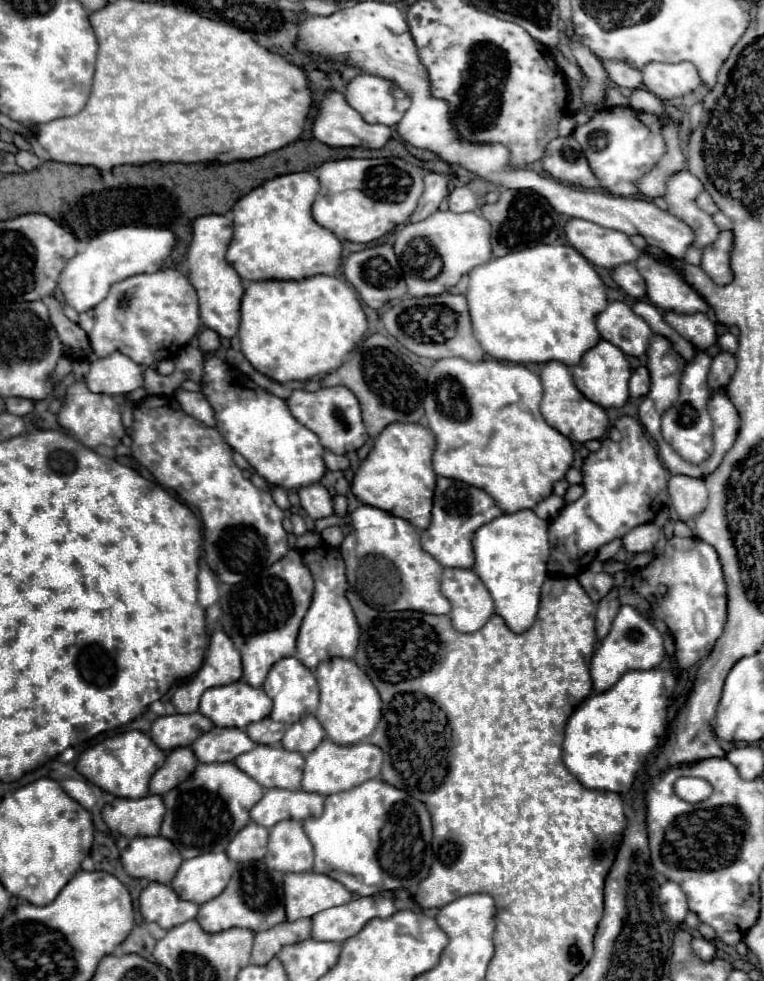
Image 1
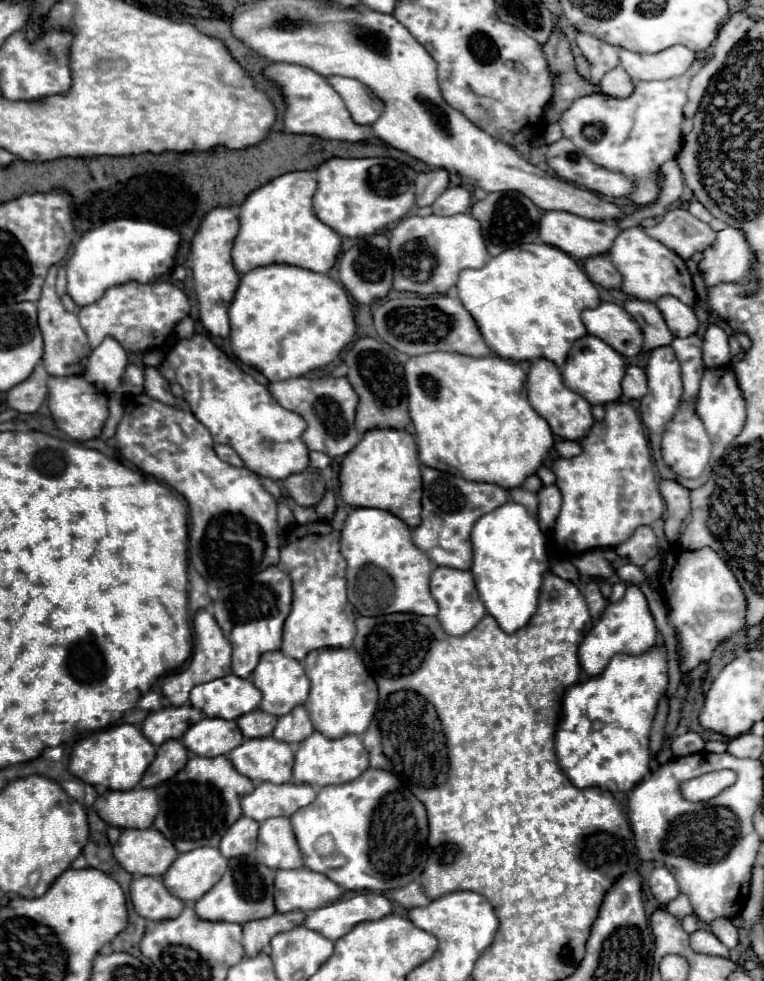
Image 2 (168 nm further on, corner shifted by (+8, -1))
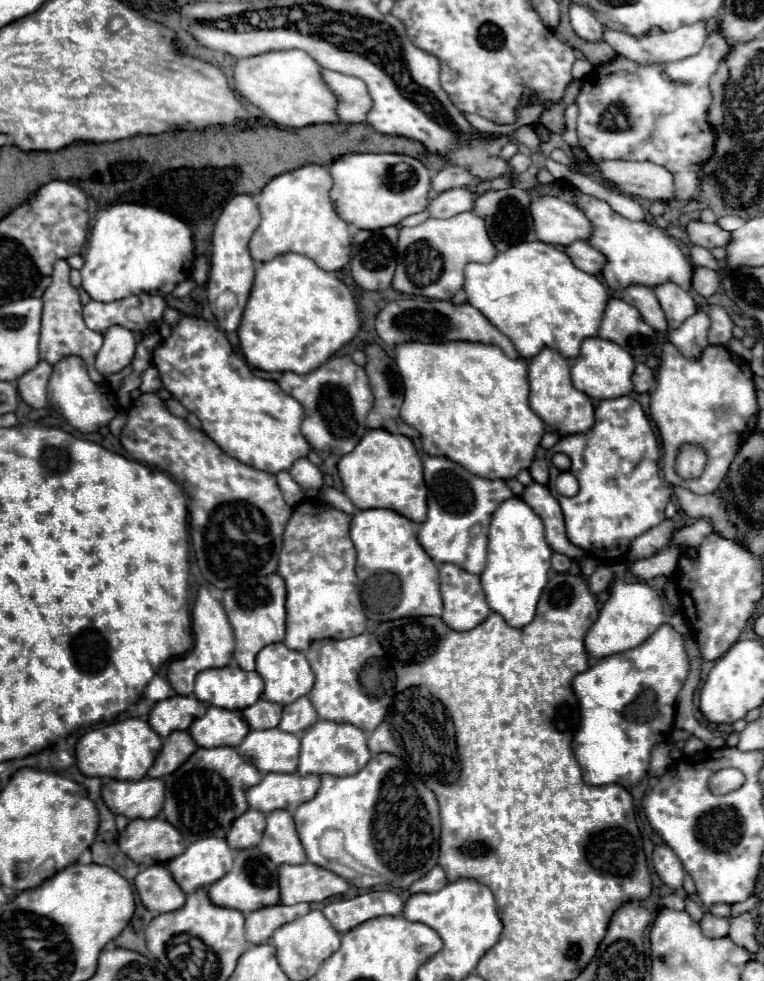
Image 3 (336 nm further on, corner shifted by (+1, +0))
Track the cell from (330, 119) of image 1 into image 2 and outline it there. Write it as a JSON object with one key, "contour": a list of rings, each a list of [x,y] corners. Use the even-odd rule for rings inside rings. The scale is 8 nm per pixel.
{"contour":[[[275,63],[269,69],[265,69],[265,75],[275,81],[287,99],[287,113],[285,113],[285,129],[289,133],[299,133],[299,135],[315,135],[321,139],[333,139],[333,141],[367,141],[373,137],[373,129],[369,125],[359,125],[351,119],[345,103],[337,95],[337,91],[329,85],[329,81],[301,65],[285,65],[285,63]]]}

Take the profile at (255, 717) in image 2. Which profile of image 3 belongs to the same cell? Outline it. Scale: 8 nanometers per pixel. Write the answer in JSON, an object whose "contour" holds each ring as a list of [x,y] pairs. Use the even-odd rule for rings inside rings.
{"contour":[[[264,698],[242,710],[250,728],[276,728],[280,722],[280,712],[282,712],[280,704],[268,702]]]}

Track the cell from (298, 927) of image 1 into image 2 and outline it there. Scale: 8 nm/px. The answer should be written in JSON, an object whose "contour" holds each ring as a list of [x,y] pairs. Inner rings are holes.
{"contour":[[[275,913],[273,917],[261,921],[249,921],[243,925],[243,947],[247,957],[255,957],[257,953],[265,951],[269,941],[277,933],[285,933],[285,929],[295,929],[303,925],[305,913]]]}

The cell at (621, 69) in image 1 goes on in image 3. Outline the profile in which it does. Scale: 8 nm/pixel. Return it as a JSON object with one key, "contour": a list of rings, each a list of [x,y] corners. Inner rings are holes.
{"contour":[[[572,2],[568,14],[570,14],[570,24],[572,24],[574,32],[576,32],[580,38],[590,40],[590,42],[602,40],[600,28],[604,28],[604,26],[594,18],[594,14],[592,14],[586,6]]]}

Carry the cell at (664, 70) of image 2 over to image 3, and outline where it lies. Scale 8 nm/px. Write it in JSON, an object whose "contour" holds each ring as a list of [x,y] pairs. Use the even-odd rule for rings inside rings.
{"contour":[[[694,22],[694,24],[684,24],[674,32],[662,32],[662,30],[652,30],[640,38],[630,36],[626,32],[620,30],[612,30],[612,28],[604,28],[602,38],[604,42],[608,42],[616,54],[628,56],[630,60],[636,60],[638,64],[652,64],[656,60],[660,62],[672,62],[672,60],[682,60],[684,56],[694,56],[696,52],[700,52],[700,48],[704,46],[708,32],[706,32],[706,22]]]}

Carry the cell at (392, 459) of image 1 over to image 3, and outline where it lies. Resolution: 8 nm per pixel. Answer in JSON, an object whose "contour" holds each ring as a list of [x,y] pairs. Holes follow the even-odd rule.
{"contour":[[[368,430],[360,444],[346,456],[338,460],[338,474],[344,484],[344,494],[352,500],[352,504],[358,510],[370,510],[370,508],[388,508],[394,510],[408,520],[420,524],[424,522],[426,516],[426,488],[424,488],[424,478],[422,478],[422,460],[412,444],[410,438],[406,436],[394,436],[384,430]]]}

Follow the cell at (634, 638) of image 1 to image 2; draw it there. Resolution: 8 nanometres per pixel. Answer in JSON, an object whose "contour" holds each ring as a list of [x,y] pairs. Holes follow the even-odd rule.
{"contour":[[[627,585],[625,599],[621,599],[619,603],[609,603],[599,623],[591,629],[591,633],[579,645],[579,663],[587,673],[587,677],[597,677],[597,673],[601,673],[605,665],[609,665],[609,659],[613,655],[619,655],[619,653],[643,655],[655,643],[657,643],[657,627],[649,613],[647,599],[637,585]]]}

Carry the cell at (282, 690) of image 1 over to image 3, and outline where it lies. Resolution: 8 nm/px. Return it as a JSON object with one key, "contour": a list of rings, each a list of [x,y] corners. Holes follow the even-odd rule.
{"contour":[[[282,642],[268,644],[258,652],[256,672],[266,684],[264,700],[276,700],[282,706],[306,696],[312,688],[312,668],[306,656],[286,648]]]}

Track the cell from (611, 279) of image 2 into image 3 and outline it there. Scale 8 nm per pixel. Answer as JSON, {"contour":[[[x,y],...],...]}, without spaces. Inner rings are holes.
{"contour":[[[576,240],[572,244],[566,246],[566,254],[570,256],[570,260],[576,264],[576,268],[584,270],[584,272],[592,272],[598,274],[604,266],[604,256],[600,252],[596,252],[588,242],[584,240]]]}

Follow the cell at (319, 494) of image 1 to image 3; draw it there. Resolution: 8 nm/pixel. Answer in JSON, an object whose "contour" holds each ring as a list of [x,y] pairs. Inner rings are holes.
{"contour":[[[298,458],[290,468],[290,476],[302,486],[302,490],[320,490],[324,486],[320,468],[308,458]]]}

